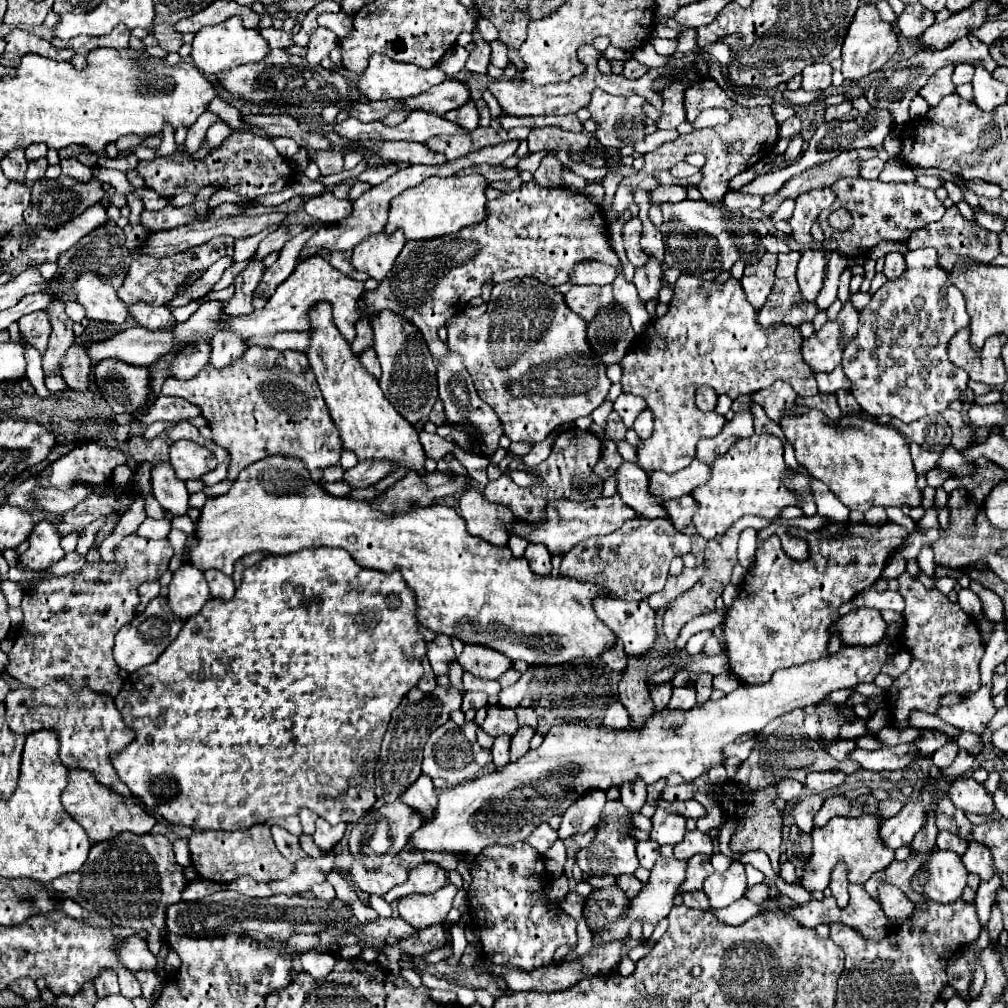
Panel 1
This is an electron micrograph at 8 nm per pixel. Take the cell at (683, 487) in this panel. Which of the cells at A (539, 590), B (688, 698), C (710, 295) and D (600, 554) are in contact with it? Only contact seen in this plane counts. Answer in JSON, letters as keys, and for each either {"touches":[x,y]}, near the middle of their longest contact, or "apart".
{"A":"apart","B":"apart","C":{"touches":[672,472]},"D":"apart"}

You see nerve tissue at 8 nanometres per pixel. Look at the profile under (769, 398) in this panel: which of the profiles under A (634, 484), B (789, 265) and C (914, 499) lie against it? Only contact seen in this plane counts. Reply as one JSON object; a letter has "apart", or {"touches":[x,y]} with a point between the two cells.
{"A":"apart","B":"apart","C":{"touches":[786,415]}}

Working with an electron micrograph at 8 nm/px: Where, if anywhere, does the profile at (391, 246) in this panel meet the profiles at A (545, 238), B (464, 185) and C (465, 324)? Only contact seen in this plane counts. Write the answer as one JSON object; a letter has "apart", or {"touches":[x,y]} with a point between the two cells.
{"A":{"touches":[394,262]},"B":{"touches":[394,232]},"C":"apart"}

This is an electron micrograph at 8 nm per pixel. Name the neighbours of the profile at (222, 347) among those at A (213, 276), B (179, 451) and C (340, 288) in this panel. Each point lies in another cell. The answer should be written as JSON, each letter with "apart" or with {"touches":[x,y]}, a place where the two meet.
{"A":"apart","B":"apart","C":{"touches":[234,334]}}

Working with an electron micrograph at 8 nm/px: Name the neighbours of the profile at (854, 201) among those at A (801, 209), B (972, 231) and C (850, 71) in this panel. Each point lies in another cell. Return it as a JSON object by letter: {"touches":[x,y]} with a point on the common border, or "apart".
{"A":{"touches":[831,204]},"B":{"touches":[926,225]},"C":"apart"}

